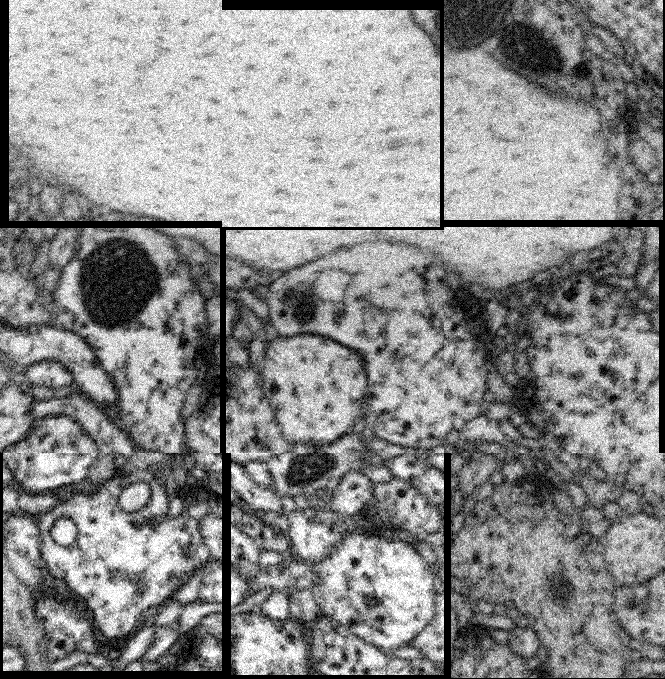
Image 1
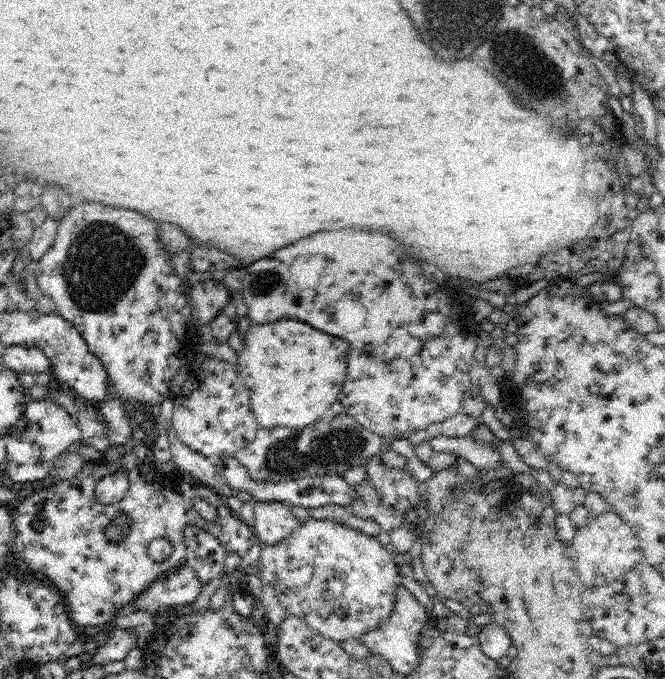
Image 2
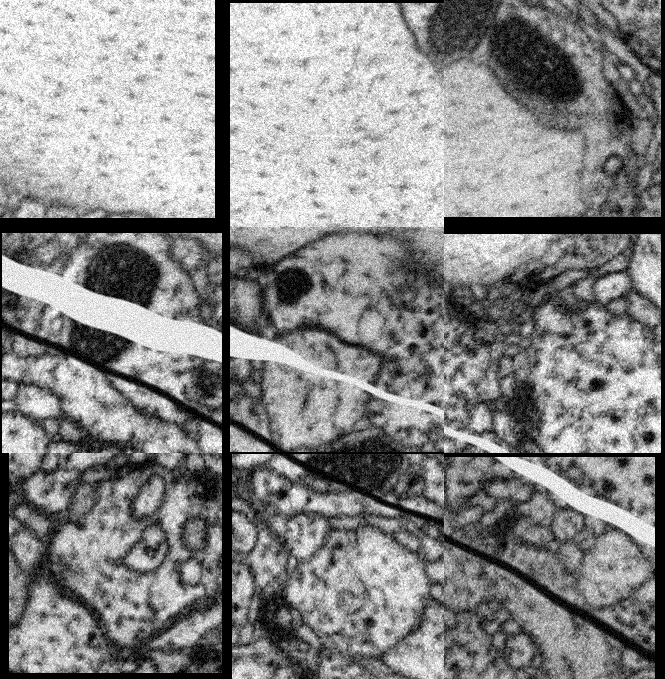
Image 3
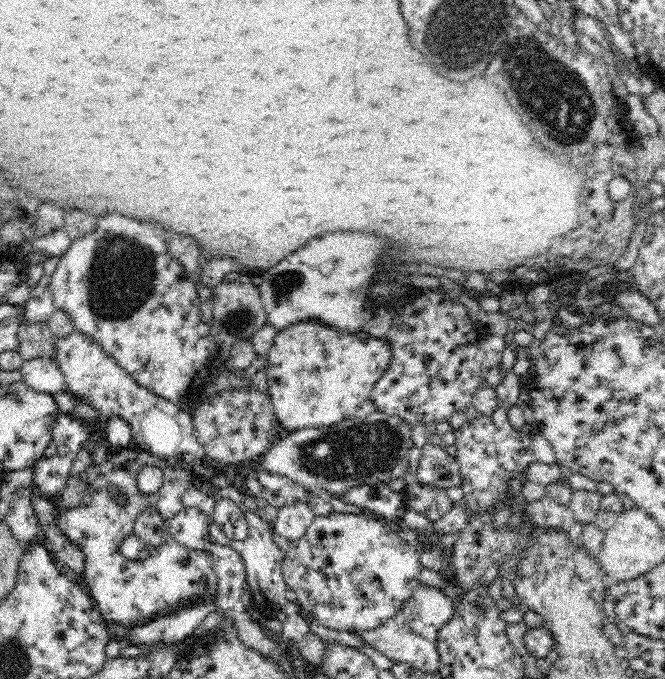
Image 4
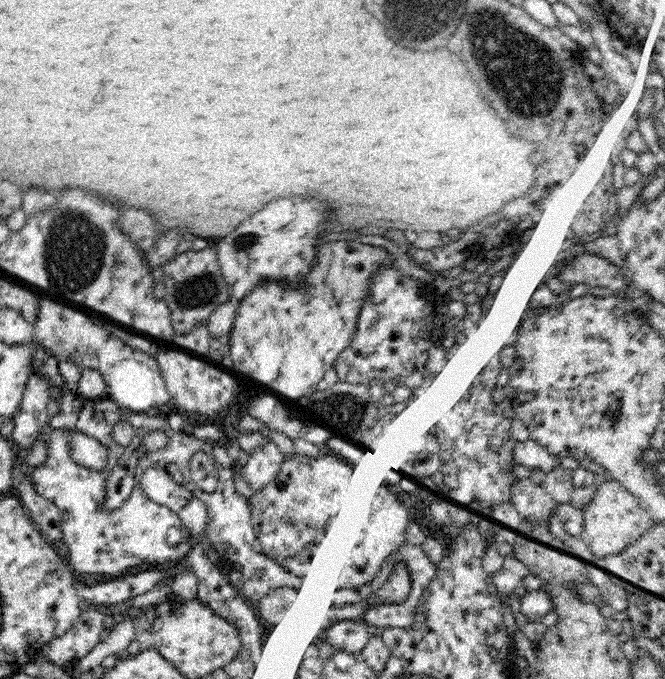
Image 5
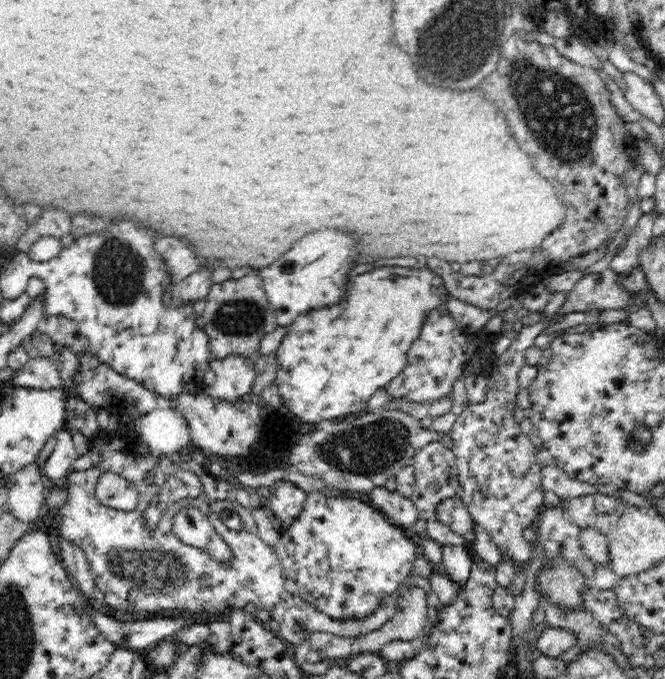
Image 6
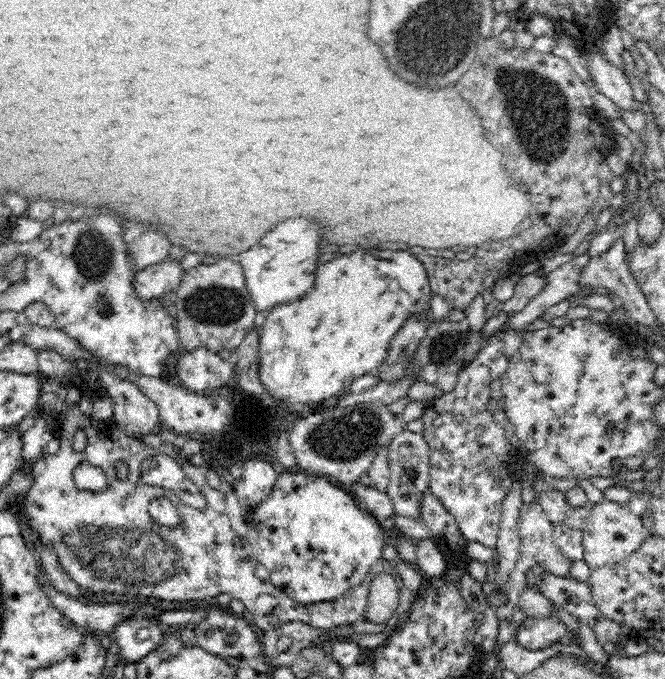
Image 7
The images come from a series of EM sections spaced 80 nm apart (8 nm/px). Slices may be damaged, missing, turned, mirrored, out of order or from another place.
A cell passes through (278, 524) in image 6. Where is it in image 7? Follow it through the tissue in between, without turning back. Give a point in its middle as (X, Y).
(258, 478)

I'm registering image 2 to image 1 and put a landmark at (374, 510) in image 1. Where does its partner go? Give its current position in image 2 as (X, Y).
(340, 508)

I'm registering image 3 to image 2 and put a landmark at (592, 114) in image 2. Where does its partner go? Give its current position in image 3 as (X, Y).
(596, 93)

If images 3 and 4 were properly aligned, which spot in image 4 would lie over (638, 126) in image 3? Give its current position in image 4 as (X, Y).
(646, 149)

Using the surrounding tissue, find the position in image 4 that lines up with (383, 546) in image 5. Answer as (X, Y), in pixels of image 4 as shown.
(394, 583)

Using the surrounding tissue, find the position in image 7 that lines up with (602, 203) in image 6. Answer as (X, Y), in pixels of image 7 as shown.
(579, 196)

